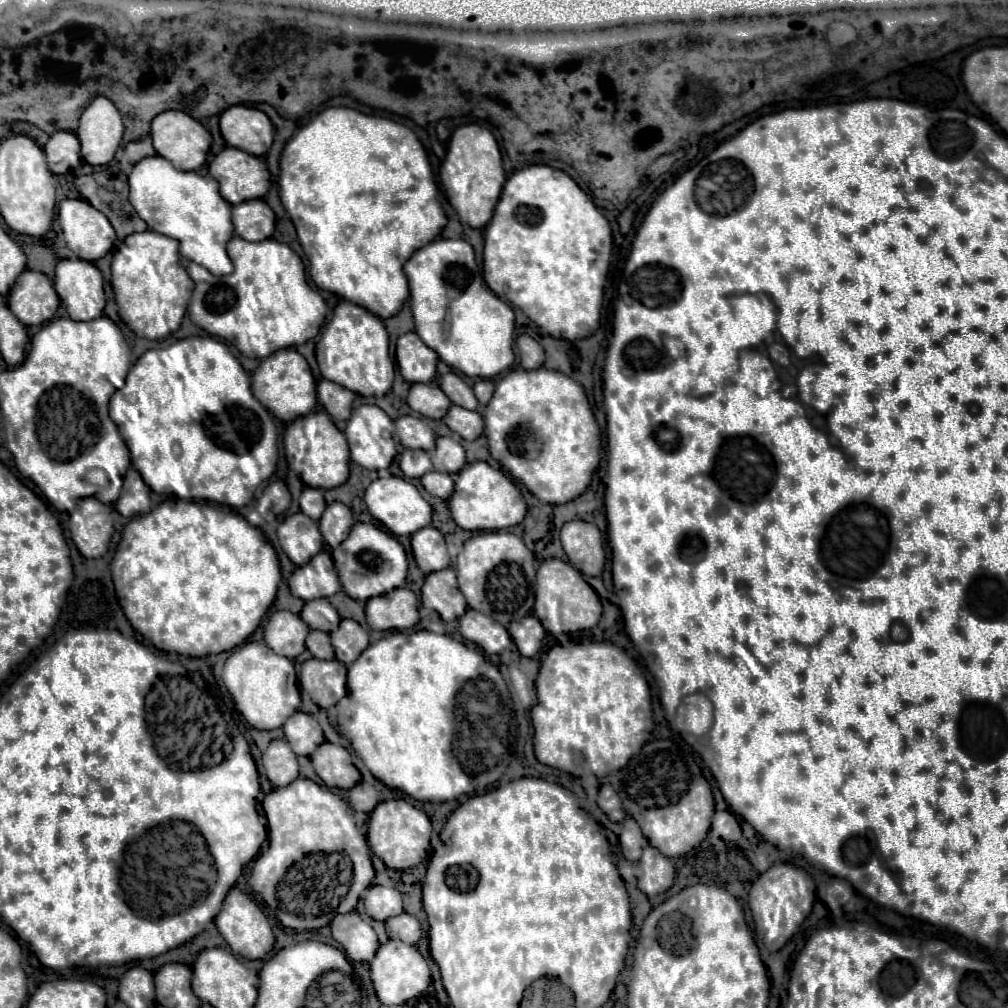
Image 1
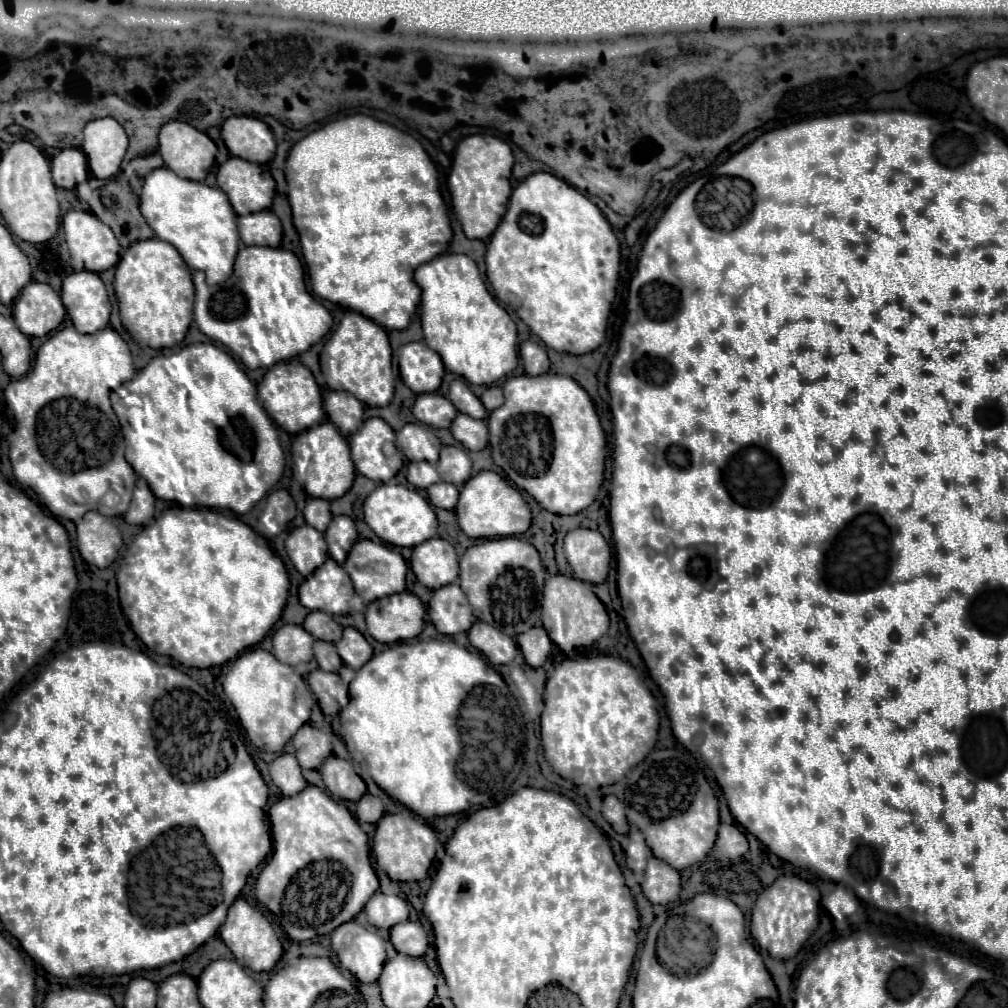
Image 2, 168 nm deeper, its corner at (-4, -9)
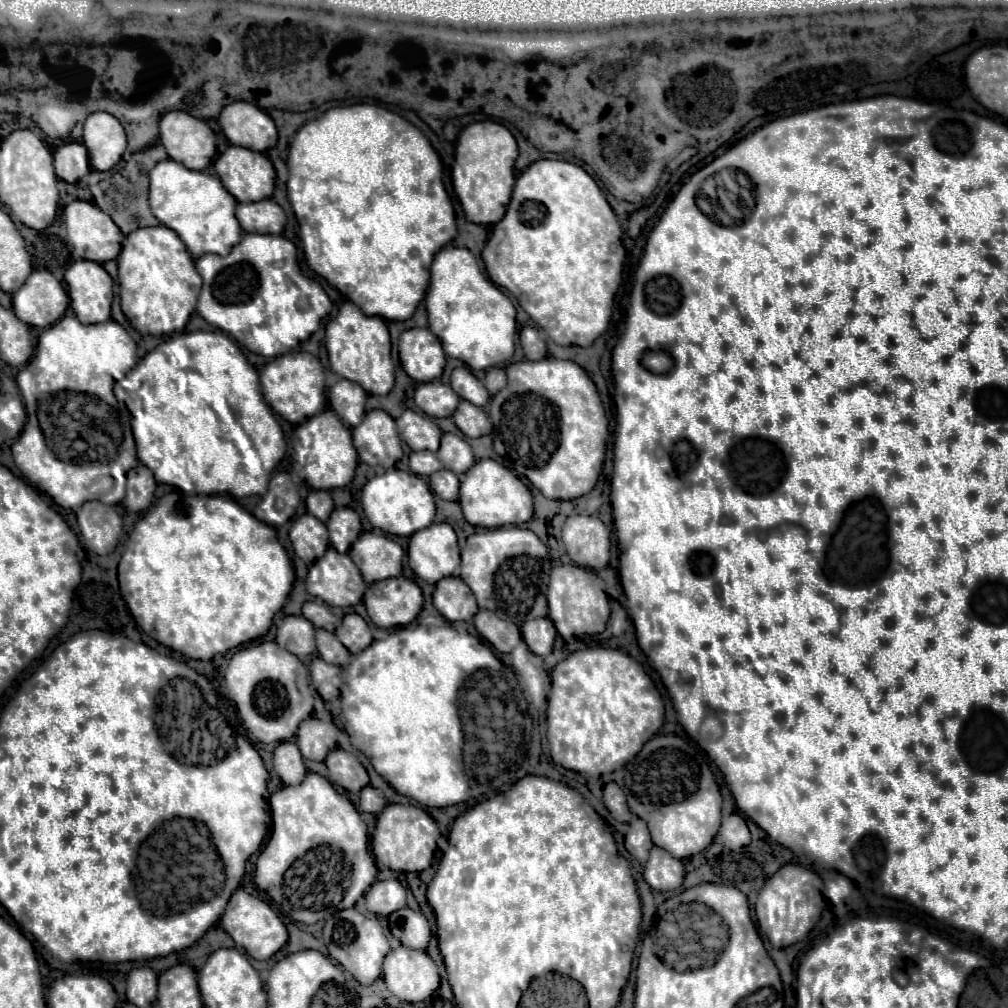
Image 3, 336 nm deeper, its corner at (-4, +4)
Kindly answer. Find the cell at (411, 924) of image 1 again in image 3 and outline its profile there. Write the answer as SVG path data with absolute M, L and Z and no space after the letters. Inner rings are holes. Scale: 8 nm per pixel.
M409 907L399 909L389 915L389 929L393 937L397 937L405 947L411 949L427 949L431 927L421 911L413 911Z

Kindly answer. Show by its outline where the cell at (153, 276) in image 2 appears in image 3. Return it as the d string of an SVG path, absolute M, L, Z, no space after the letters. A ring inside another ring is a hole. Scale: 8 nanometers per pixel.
M165 225L143 227L123 239L121 255L117 257L121 287L121 309L139 333L171 335L185 331L185 325L195 309L201 291L201 275L183 241Z

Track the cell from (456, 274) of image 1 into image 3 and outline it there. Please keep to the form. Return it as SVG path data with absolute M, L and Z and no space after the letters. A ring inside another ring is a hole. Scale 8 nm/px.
M443 247L431 263L431 281L425 297L429 329L439 337L445 355L461 359L473 371L501 365L515 351L515 307L479 269L477 259L465 247Z

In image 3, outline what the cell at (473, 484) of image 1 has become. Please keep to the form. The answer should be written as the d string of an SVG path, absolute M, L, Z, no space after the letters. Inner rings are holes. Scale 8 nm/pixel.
M493 459L477 461L467 473L459 475L459 505L465 519L477 527L519 525L533 517L533 497L513 470Z

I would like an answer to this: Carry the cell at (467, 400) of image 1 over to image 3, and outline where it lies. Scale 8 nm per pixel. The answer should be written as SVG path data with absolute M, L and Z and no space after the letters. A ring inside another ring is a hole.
M465 367L453 369L451 387L461 399L471 401L473 405L485 405L489 401L489 393L485 385L475 375L471 375L471 371Z

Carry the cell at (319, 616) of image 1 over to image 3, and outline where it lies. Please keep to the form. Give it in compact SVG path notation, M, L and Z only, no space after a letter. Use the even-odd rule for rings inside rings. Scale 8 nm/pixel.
M307 601L303 605L303 617L309 619L315 627L321 627L321 629L327 629L327 631L335 631L337 617L333 615L331 607L325 605L323 601Z

